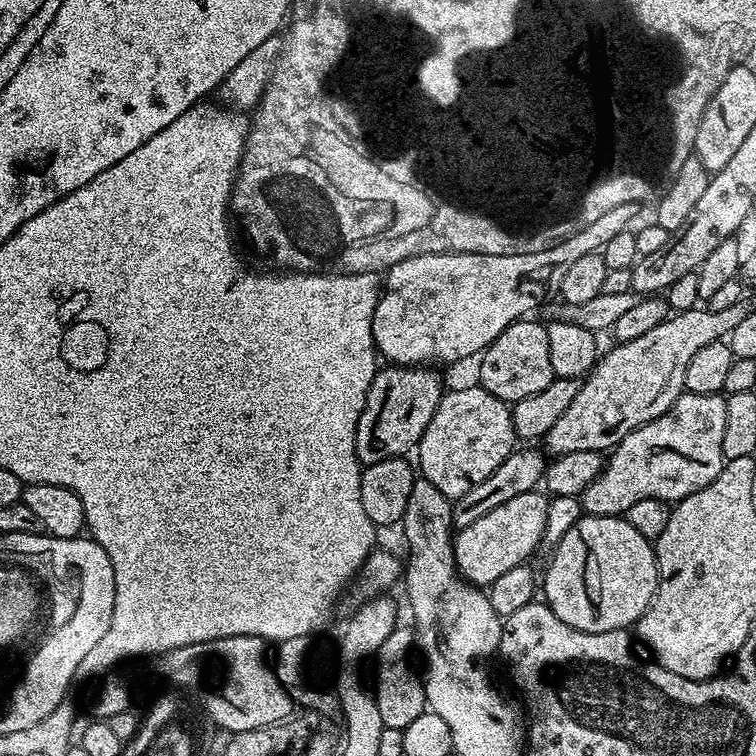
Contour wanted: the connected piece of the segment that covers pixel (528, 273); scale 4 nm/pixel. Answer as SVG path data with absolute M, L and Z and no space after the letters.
M627 204L626 206L614 206L607 214L601 214L594 222L590 222L590 226L586 226L586 230L578 230L578 234L574 234L570 238L566 238L562 242L558 242L554 246L550 246L546 250L538 250L538 254L474 254L473 252L431 252L430 254L422 254L414 258L406 258L402 262L398 262L392 268L387 269L386 275L382 280L382 291L379 300L376 301L376 309L374 310L374 322L372 323L372 337L376 343L376 351L381 357L384 356L389 365L392 366L436 366L439 360L444 364L456 364L459 360L468 360L479 357L484 349L489 348L494 342L494 338L498 338L498 334L502 334L502 330L506 330L506 326L510 326L515 320L523 320L535 308L540 308L547 302L551 296L555 297L559 293L562 286L562 278L566 278L566 270L570 270L577 258L582 258L582 254L590 254L591 252L600 252L606 246L606 242L610 242L618 234L629 231L633 227L632 219L638 212L637 205Z

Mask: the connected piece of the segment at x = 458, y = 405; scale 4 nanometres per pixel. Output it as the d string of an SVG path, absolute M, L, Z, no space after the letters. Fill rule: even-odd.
M479 386L456 388L453 392L451 389L445 391L444 397L438 402L438 410L434 410L434 418L430 418L430 426L426 426L420 439L418 472L455 502L489 478L517 444L518 437L509 405Z

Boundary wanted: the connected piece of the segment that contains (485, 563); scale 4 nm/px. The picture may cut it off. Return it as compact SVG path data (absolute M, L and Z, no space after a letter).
M533 490L510 498L476 522L455 533L452 552L456 555L456 567L470 584L490 586L496 578L525 563L532 551L540 548L540 540L546 530L549 497L543 491Z

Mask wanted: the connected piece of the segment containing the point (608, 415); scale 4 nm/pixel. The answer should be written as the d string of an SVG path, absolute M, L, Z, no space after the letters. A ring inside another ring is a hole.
M751 299L734 302L727 310L714 310L707 306L697 306L669 315L654 330L634 338L634 342L616 344L608 353L597 359L591 372L583 379L574 402L550 426L542 444L553 457L574 454L578 450L594 450L604 454L616 447L626 434L654 422L679 398L684 391L686 366L702 346L710 342L724 340L734 326L742 323L742 318L754 310Z

